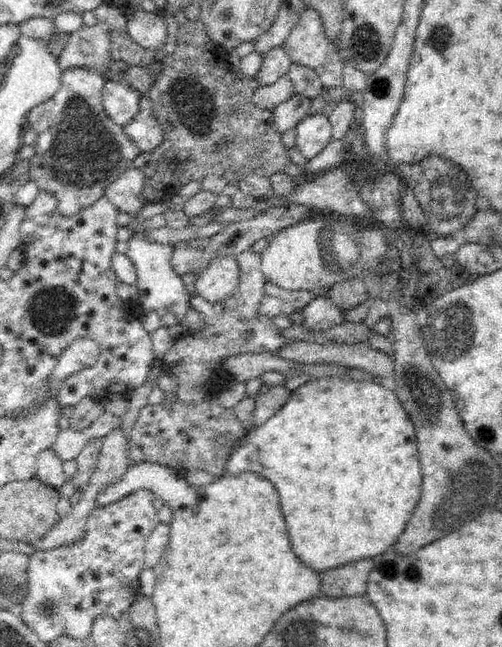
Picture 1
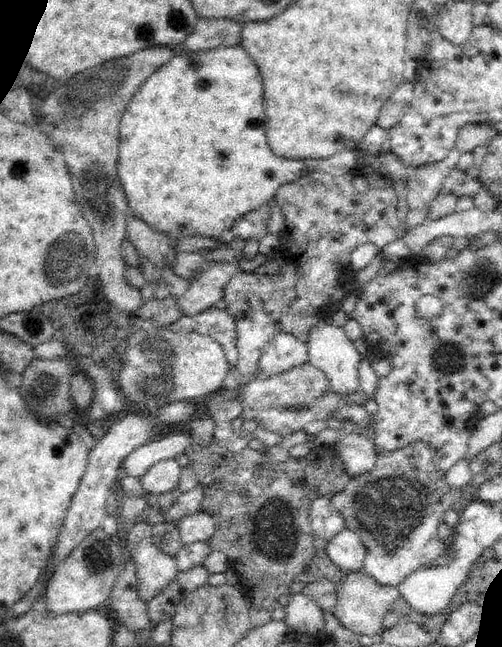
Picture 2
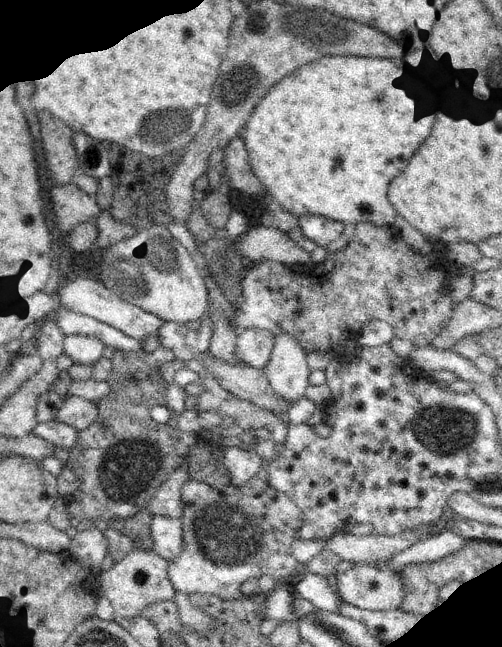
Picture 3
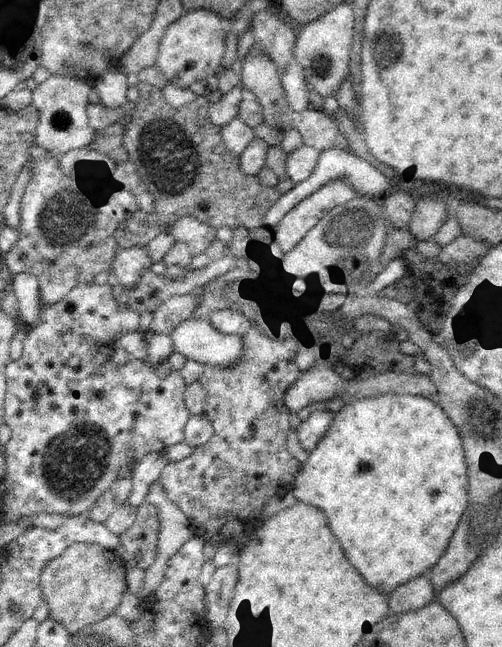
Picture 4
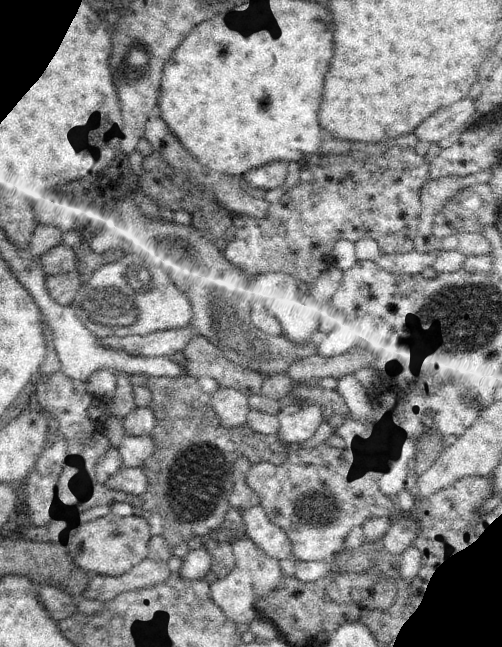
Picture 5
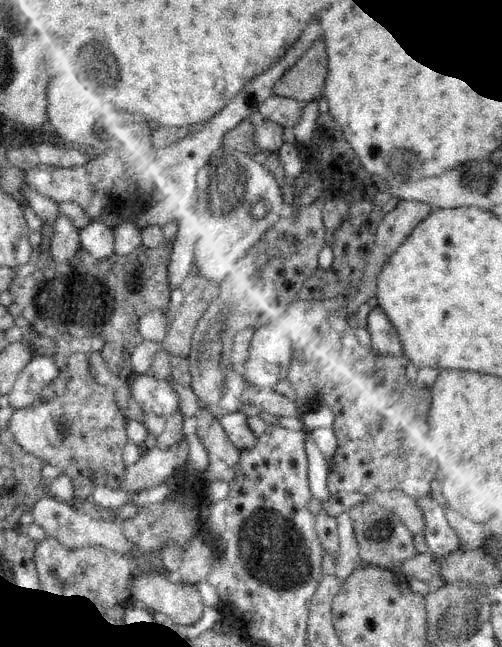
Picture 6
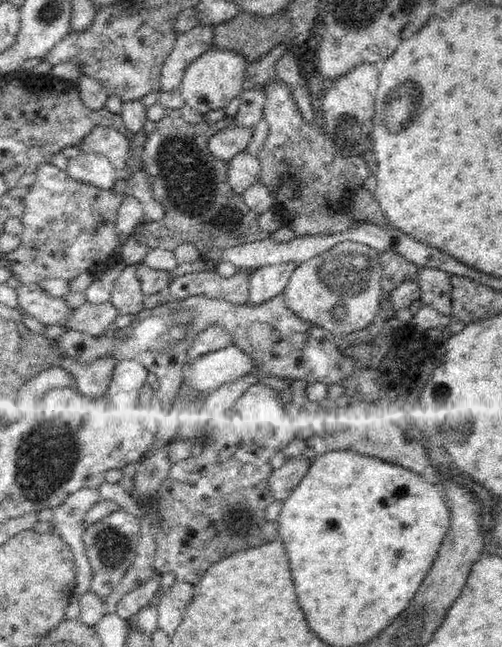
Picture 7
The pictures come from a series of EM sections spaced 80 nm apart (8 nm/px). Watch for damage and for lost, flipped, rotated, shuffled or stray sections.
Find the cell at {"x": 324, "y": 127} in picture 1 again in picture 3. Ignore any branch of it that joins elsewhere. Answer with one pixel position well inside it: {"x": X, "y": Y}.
{"x": 81, "y": 349}

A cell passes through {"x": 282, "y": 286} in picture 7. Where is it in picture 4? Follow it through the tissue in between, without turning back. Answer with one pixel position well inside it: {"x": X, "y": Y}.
{"x": 300, "y": 220}

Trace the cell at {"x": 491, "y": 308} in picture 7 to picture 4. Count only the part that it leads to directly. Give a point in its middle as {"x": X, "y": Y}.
{"x": 480, "y": 223}

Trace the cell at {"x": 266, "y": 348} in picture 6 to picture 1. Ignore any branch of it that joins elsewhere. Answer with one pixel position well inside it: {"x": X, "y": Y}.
{"x": 159, "y": 289}

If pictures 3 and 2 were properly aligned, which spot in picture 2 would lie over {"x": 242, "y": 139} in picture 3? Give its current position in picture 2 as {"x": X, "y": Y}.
{"x": 132, "y": 209}

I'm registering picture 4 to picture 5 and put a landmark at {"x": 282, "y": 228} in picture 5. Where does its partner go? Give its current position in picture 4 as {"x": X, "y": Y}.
{"x": 269, "y": 406}

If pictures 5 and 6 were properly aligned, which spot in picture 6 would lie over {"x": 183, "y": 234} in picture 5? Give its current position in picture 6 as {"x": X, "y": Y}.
{"x": 305, "y": 254}

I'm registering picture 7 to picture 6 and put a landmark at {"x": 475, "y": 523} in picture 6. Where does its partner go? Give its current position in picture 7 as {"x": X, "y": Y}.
{"x": 156, "y": 627}

